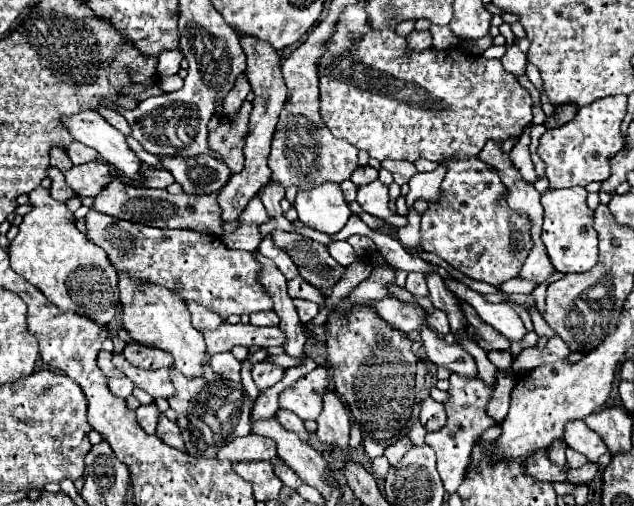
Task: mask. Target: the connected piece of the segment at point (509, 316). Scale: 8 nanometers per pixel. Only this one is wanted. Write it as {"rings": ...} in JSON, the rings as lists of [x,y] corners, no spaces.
{"rings":[[[446,281],[446,287],[458,297],[468,301],[478,315],[482,317],[482,321],[486,321],[488,325],[492,325],[496,331],[500,331],[508,341],[520,341],[526,335],[526,327],[522,323],[522,319],[518,317],[518,313],[508,307],[506,303],[488,303],[482,299],[480,293],[472,291],[470,287],[466,287],[464,283],[458,281]]]}

